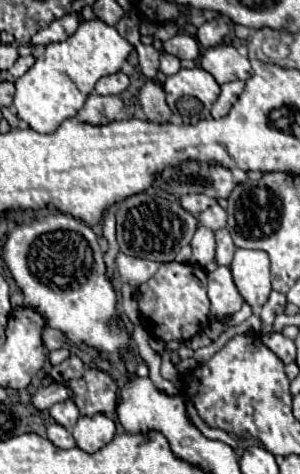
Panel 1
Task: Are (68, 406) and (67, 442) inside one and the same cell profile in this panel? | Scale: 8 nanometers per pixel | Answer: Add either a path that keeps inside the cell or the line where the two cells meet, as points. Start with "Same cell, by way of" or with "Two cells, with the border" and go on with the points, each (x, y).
Two cells, with the border (51, 421), (59, 423), (59, 425), (65, 427), (67, 431), (72, 432)

